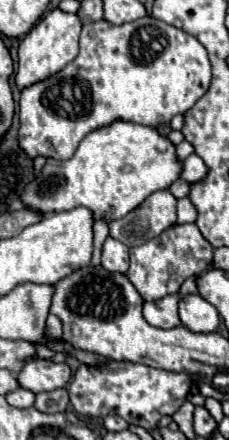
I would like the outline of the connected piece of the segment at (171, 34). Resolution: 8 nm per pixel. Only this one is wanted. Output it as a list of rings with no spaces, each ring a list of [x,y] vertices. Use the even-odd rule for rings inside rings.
[[[142,17],[124,25],[108,25],[100,19],[92,25],[82,27],[80,53],[62,71],[46,81],[26,87],[20,97],[20,147],[30,155],[44,155],[54,159],[70,159],[78,143],[100,127],[114,121],[130,121],[138,125],[158,127],[170,123],[174,115],[184,115],[210,85],[210,61],[206,49],[196,41],[196,37],[176,29],[154,17]]]

